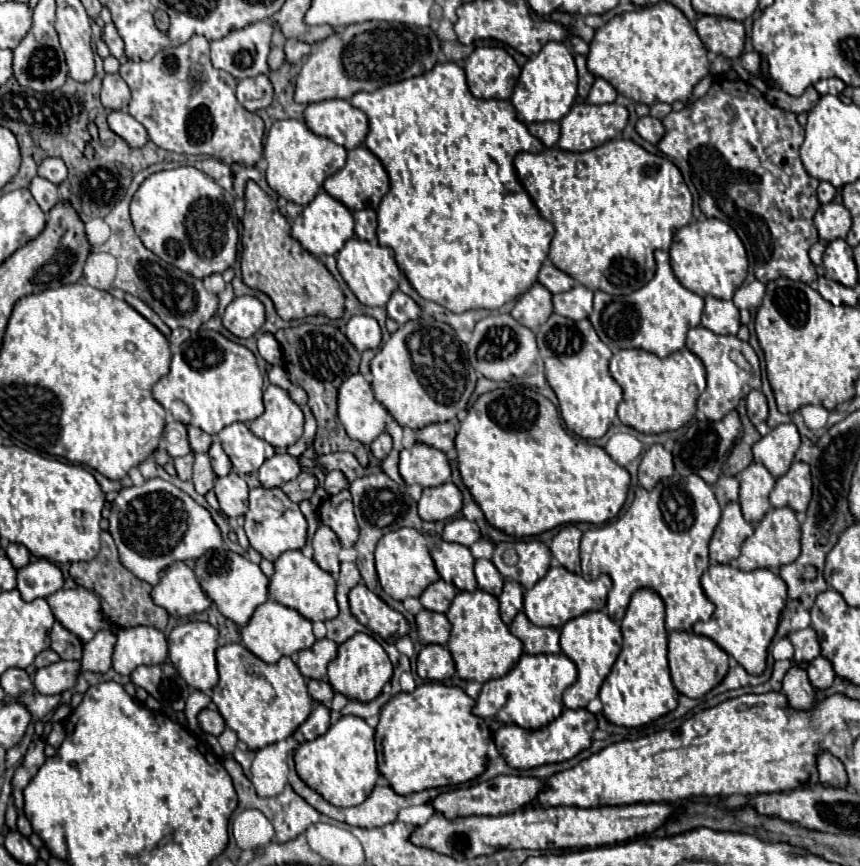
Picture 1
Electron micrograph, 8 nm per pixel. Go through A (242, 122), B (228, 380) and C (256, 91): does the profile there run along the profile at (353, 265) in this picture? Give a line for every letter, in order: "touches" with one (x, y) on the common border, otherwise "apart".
A: apart
B: apart
C: apart

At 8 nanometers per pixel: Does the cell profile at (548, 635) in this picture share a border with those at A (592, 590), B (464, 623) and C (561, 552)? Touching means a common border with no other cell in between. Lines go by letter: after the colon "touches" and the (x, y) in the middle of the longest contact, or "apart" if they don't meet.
A: touches (536, 624)
B: touches (517, 638)
C: apart

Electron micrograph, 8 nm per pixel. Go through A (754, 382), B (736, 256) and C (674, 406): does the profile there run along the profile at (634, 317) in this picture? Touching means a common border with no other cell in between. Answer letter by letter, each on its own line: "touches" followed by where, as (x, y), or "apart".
A: touches (687, 333)
B: touches (679, 280)
C: touches (649, 351)

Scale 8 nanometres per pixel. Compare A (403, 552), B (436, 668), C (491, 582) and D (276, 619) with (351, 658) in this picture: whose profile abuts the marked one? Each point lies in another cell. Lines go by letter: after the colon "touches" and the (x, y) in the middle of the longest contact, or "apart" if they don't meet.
A: apart
B: apart
C: apart
D: apart

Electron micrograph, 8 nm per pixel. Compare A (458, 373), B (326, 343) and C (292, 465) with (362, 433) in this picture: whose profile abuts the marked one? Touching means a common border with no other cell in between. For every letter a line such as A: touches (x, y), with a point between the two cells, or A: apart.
A: touches (377, 399)
B: touches (337, 415)
C: apart

